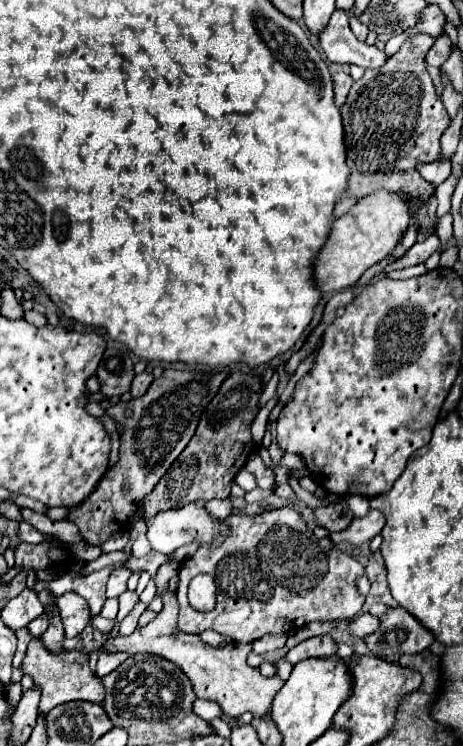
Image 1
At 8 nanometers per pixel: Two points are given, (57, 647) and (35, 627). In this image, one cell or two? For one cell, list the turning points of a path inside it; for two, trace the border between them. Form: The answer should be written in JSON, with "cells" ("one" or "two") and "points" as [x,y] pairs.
{"cells":"two","points":[[39,638],[49,628],[50,613]]}

